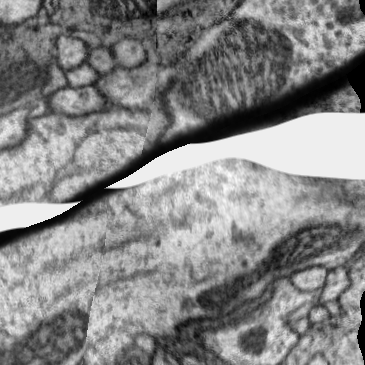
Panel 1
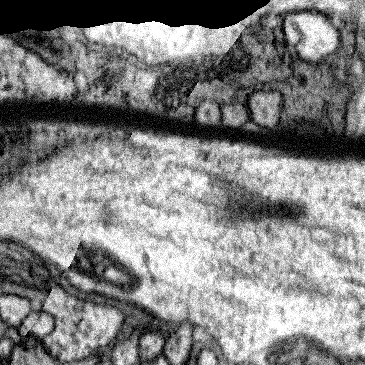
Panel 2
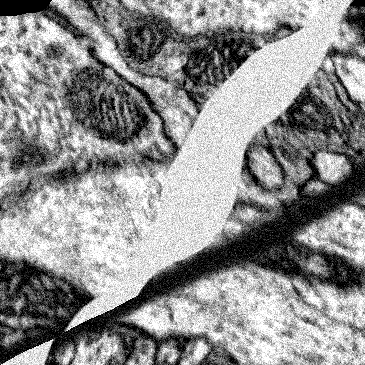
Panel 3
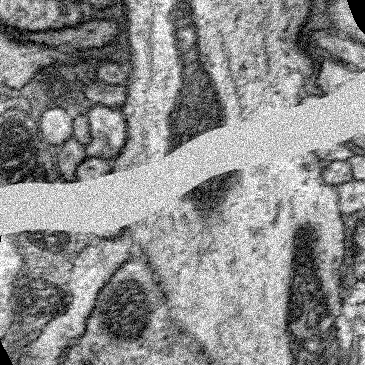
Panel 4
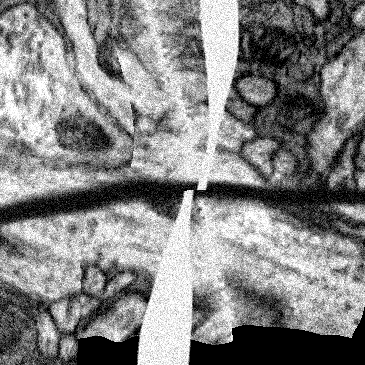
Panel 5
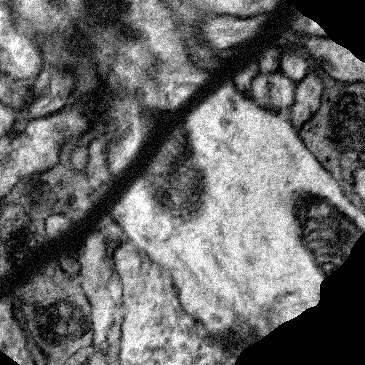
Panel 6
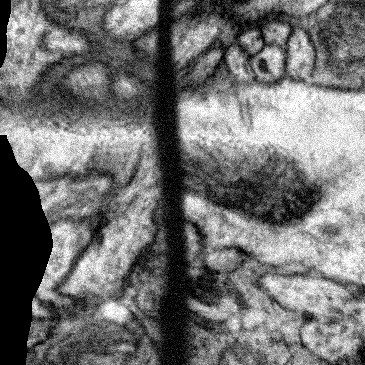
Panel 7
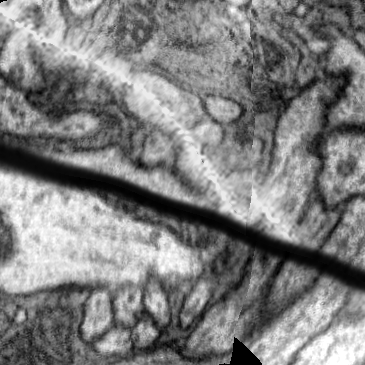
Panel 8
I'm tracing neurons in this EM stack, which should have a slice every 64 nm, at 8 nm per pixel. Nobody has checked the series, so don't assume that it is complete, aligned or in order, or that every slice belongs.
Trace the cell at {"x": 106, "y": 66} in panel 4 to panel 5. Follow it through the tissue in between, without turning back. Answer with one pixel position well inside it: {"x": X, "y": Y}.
{"x": 284, "y": 162}

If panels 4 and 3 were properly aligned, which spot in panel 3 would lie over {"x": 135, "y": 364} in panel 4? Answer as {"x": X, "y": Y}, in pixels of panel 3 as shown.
{"x": 51, "y": 100}

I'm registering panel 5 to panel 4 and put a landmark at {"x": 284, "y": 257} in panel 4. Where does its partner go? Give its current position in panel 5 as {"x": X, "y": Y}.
{"x": 27, "y": 233}

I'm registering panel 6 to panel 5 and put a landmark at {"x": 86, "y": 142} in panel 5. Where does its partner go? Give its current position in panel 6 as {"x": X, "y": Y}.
{"x": 143, "y": 278}

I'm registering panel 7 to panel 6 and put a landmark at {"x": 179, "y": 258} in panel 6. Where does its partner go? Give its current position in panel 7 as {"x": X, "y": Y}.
{"x": 306, "y": 247}

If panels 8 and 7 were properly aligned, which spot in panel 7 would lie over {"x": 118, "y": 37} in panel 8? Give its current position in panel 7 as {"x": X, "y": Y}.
{"x": 255, "y": 363}

